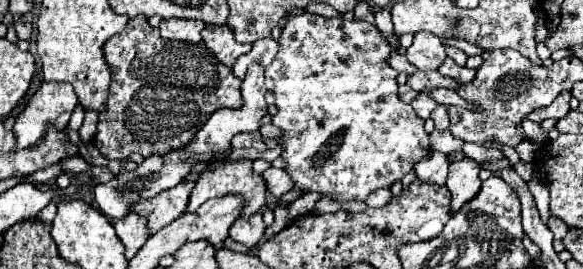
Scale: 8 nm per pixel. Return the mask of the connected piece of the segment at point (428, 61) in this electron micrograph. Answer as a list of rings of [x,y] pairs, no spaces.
[[[419,32],[413,38],[413,44],[407,48],[405,56],[419,70],[437,70],[447,54],[437,36],[431,32]]]

